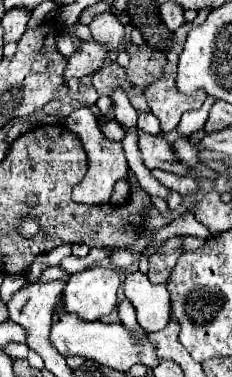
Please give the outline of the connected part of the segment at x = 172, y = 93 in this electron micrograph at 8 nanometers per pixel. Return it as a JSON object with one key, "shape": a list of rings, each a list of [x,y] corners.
{"shape":[[[184,23],[176,33],[174,33],[174,39],[172,39],[172,47],[166,51],[166,59],[168,59],[168,65],[166,65],[166,71],[164,71],[164,77],[158,79],[158,83],[152,83],[152,87],[148,87],[146,91],[146,99],[148,99],[148,105],[152,109],[152,113],[160,119],[160,127],[164,133],[172,131],[178,123],[180,123],[180,117],[182,113],[190,111],[190,109],[200,109],[204,99],[206,99],[206,93],[204,91],[196,91],[194,95],[184,95],[176,89],[176,69],[178,69],[178,55],[186,43],[186,35],[188,31],[194,27],[196,23]]]}

